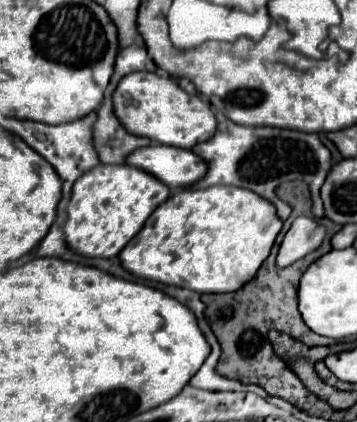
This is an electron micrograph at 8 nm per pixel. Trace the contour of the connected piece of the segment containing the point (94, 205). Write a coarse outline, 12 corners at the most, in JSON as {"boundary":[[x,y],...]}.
{"boundary":[[131,165],[73,185],[67,247],[111,259],[169,197]]}

